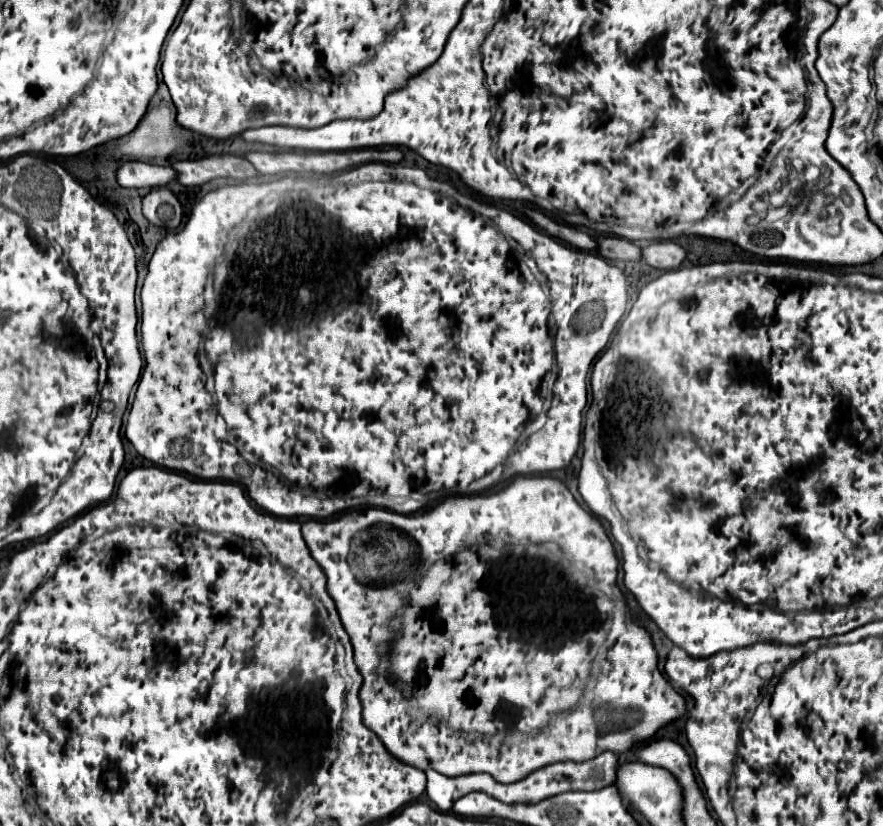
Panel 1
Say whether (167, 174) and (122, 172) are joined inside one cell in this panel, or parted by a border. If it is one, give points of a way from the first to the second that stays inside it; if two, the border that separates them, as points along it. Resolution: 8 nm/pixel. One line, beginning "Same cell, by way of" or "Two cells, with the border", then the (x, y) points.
Same cell, by way of (139, 181)

